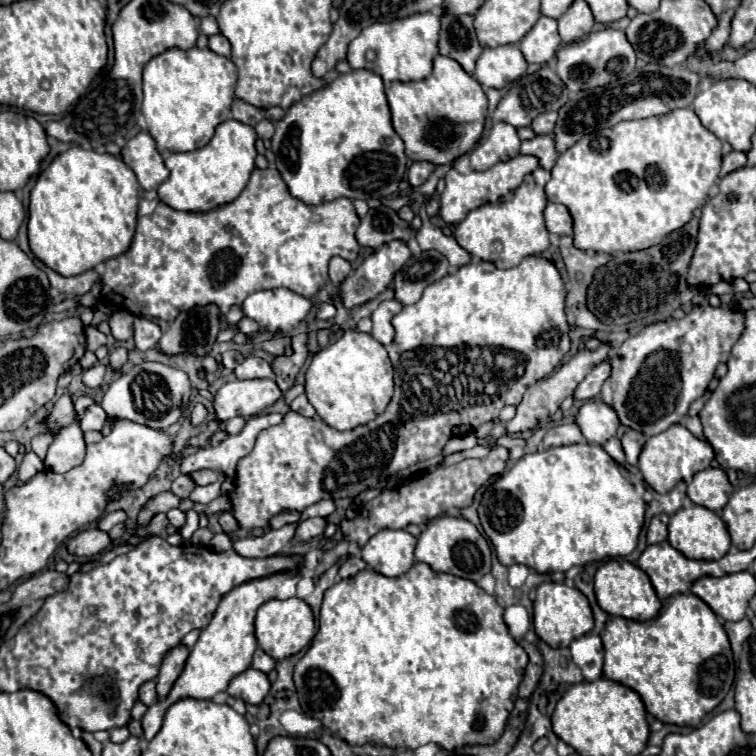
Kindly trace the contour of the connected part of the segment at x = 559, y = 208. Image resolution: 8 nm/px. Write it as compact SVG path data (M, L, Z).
M550 202L544 210L544 218L548 232L558 236L572 236L572 216L566 206Z

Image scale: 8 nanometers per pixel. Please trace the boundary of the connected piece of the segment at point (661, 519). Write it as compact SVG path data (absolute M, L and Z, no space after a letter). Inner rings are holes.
M658 514L652 518L648 526L648 544L658 544L668 538L668 516Z

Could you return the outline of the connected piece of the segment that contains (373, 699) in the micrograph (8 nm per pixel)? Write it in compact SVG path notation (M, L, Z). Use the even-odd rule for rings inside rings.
M416 562L404 576L398 578L388 578L382 576L380 572L374 570L362 570L352 578L340 580L334 586L330 586L324 592L324 602L320 610L320 628L306 650L306 654L298 660L294 666L294 682L300 698L302 710L318 718L334 736L340 736L352 746L360 744L382 744L390 748L412 748L416 750L422 744L434 742L446 750L454 750L466 744L494 744L506 726L506 720L514 708L516 696L518 696L518 684L524 676L524 668L528 664L528 654L524 648L512 640L508 634L508 628L502 620L504 608L498 604L498 600L490 594L486 594L480 586L476 586L472 580L464 580L446 572L434 572L428 564Z

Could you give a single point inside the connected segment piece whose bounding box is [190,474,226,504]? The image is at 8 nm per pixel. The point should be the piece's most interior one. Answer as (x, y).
(202, 494)

